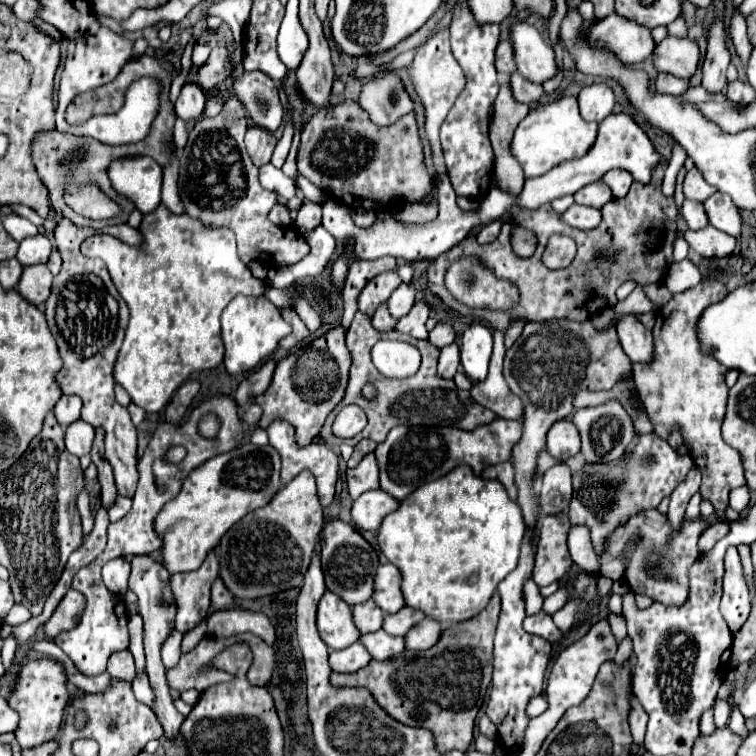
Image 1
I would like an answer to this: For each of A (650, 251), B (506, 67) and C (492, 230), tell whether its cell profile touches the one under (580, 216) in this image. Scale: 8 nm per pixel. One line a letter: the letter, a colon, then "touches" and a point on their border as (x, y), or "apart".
A: touches (580, 228)
B: apart
C: apart

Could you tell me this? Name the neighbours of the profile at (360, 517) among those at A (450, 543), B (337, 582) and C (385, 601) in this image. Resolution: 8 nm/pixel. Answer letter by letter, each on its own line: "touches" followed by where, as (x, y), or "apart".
A: touches (385, 516)
B: touches (358, 529)
C: apart

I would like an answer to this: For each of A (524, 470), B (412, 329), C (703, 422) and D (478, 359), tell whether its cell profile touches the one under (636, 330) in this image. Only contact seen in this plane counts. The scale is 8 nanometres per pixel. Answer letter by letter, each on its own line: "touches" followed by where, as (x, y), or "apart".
A: touches (621, 346)
B: apart
C: touches (652, 351)
D: apart

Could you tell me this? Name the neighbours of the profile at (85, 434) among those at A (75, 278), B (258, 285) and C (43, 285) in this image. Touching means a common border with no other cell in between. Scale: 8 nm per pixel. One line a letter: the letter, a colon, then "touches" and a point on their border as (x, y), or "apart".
A: touches (88, 422)
B: apart
C: apart

